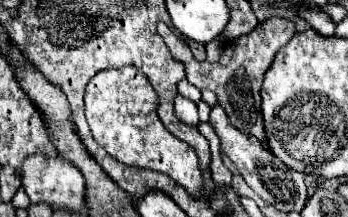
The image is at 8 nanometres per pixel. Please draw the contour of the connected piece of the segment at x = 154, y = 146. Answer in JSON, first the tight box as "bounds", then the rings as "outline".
{"bounds":[85,68,201,196],"outline":[[[109,68],[97,72],[85,88],[85,116],[91,132],[115,160],[127,166],[139,166],[169,174],[187,192],[197,196],[201,192],[201,166],[197,154],[189,144],[175,138],[157,116],[157,94],[153,92],[147,76],[133,68]]]}

